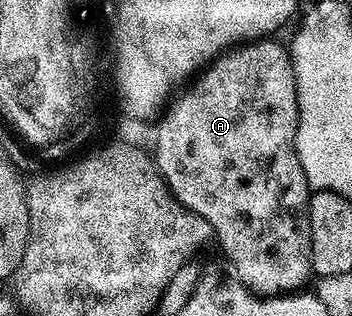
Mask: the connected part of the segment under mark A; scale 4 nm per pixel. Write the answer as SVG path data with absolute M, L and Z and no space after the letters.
M258 39L248 43L238 44L220 54L208 66L209 69L197 82L190 84L185 90L173 111L166 117L161 130L160 162L166 177L172 182L185 204L208 217L208 222L214 228L216 244L221 244L227 260L233 264L232 272L238 281L245 285L252 293L263 297L275 297L300 290L301 285L313 273L311 263L311 235L309 234L309 198L311 190L307 179L303 175L303 167L299 163L297 154L297 80L293 70L293 58L290 50L285 49L277 39Z

